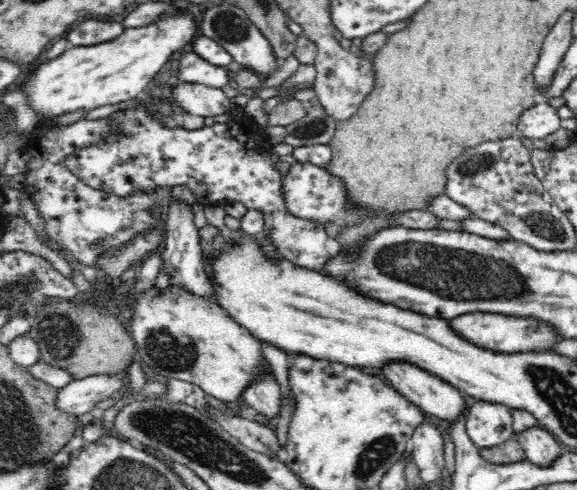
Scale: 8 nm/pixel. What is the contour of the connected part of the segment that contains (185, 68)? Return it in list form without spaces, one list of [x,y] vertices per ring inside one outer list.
[[[189,49],[182,55],[175,74],[177,78],[174,82],[198,83],[214,88],[223,87],[229,81],[227,67],[211,65]]]

